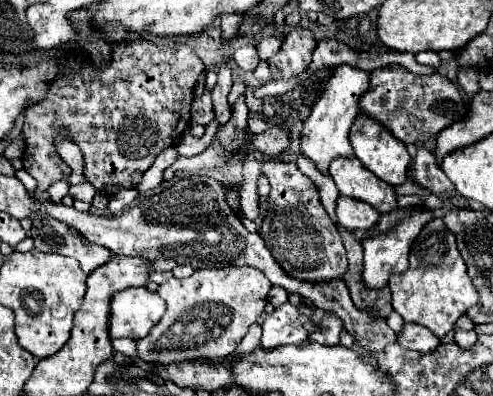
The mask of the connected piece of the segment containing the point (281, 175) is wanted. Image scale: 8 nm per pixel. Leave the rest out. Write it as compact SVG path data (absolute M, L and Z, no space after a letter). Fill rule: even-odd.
M264 160L262 174L268 178L272 190L268 196L268 210L264 214L260 236L264 238L274 260L288 276L296 280L326 282L342 278L348 268L346 250L336 226L318 198L314 182L298 170L296 162Z

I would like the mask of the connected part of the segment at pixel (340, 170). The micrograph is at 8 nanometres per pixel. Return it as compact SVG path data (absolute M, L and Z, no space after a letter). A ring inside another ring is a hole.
M334 158L328 168L342 196L372 204L380 214L396 208L396 196L390 184L378 180L358 158Z

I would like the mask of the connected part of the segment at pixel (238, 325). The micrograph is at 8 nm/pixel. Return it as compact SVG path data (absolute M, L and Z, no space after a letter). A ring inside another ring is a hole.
M228 266L228 268L210 268L210 270L204 268L204 270L196 270L190 278L166 280L164 284L158 286L158 296L162 300L166 300L168 308L166 308L164 316L160 318L160 322L150 330L150 334L136 342L140 358L144 362L150 362L150 360L178 362L178 360L186 360L186 358L194 360L198 356L206 356L206 358L230 356L238 348L242 338L246 336L248 328L264 312L270 288L272 288L270 280L266 280L266 276L262 276L262 272L258 272L250 266L244 266L244 268Z

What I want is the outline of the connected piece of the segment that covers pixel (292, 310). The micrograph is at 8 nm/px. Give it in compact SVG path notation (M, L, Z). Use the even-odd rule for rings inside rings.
M290 302L278 306L262 322L262 348L276 348L284 344L302 344L308 340L308 332L302 326L302 312Z

